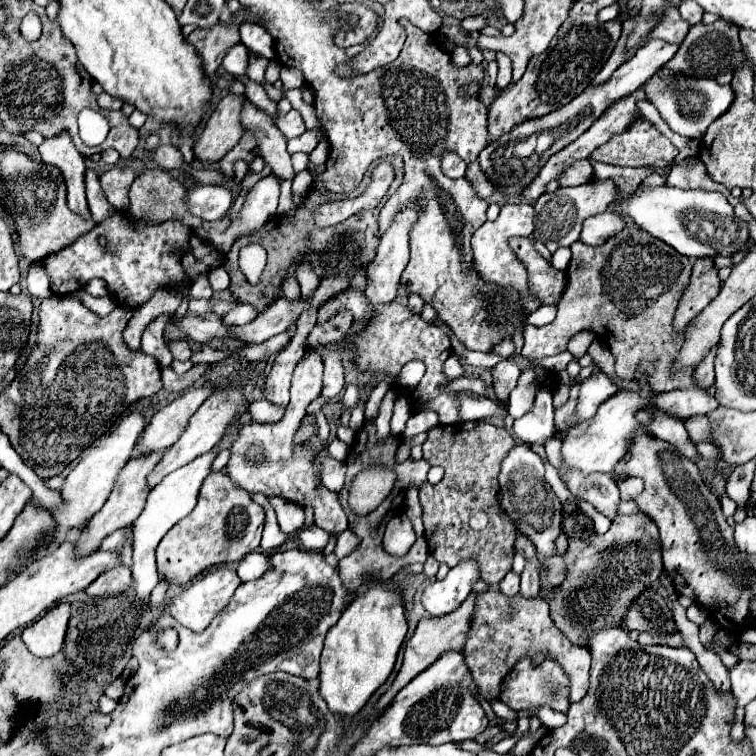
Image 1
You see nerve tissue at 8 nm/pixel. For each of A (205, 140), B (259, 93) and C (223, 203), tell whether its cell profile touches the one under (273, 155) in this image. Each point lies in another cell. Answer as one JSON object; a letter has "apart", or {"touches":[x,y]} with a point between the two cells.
{"A":{"touches":[239,116]},"B":{"touches":[260,108]},"C":"apart"}

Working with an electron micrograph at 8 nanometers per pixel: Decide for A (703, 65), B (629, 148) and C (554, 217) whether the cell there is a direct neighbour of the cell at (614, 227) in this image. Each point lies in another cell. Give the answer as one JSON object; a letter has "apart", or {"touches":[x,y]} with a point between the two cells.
{"A":"apart","B":"apart","C":{"touches":[586,219]}}

